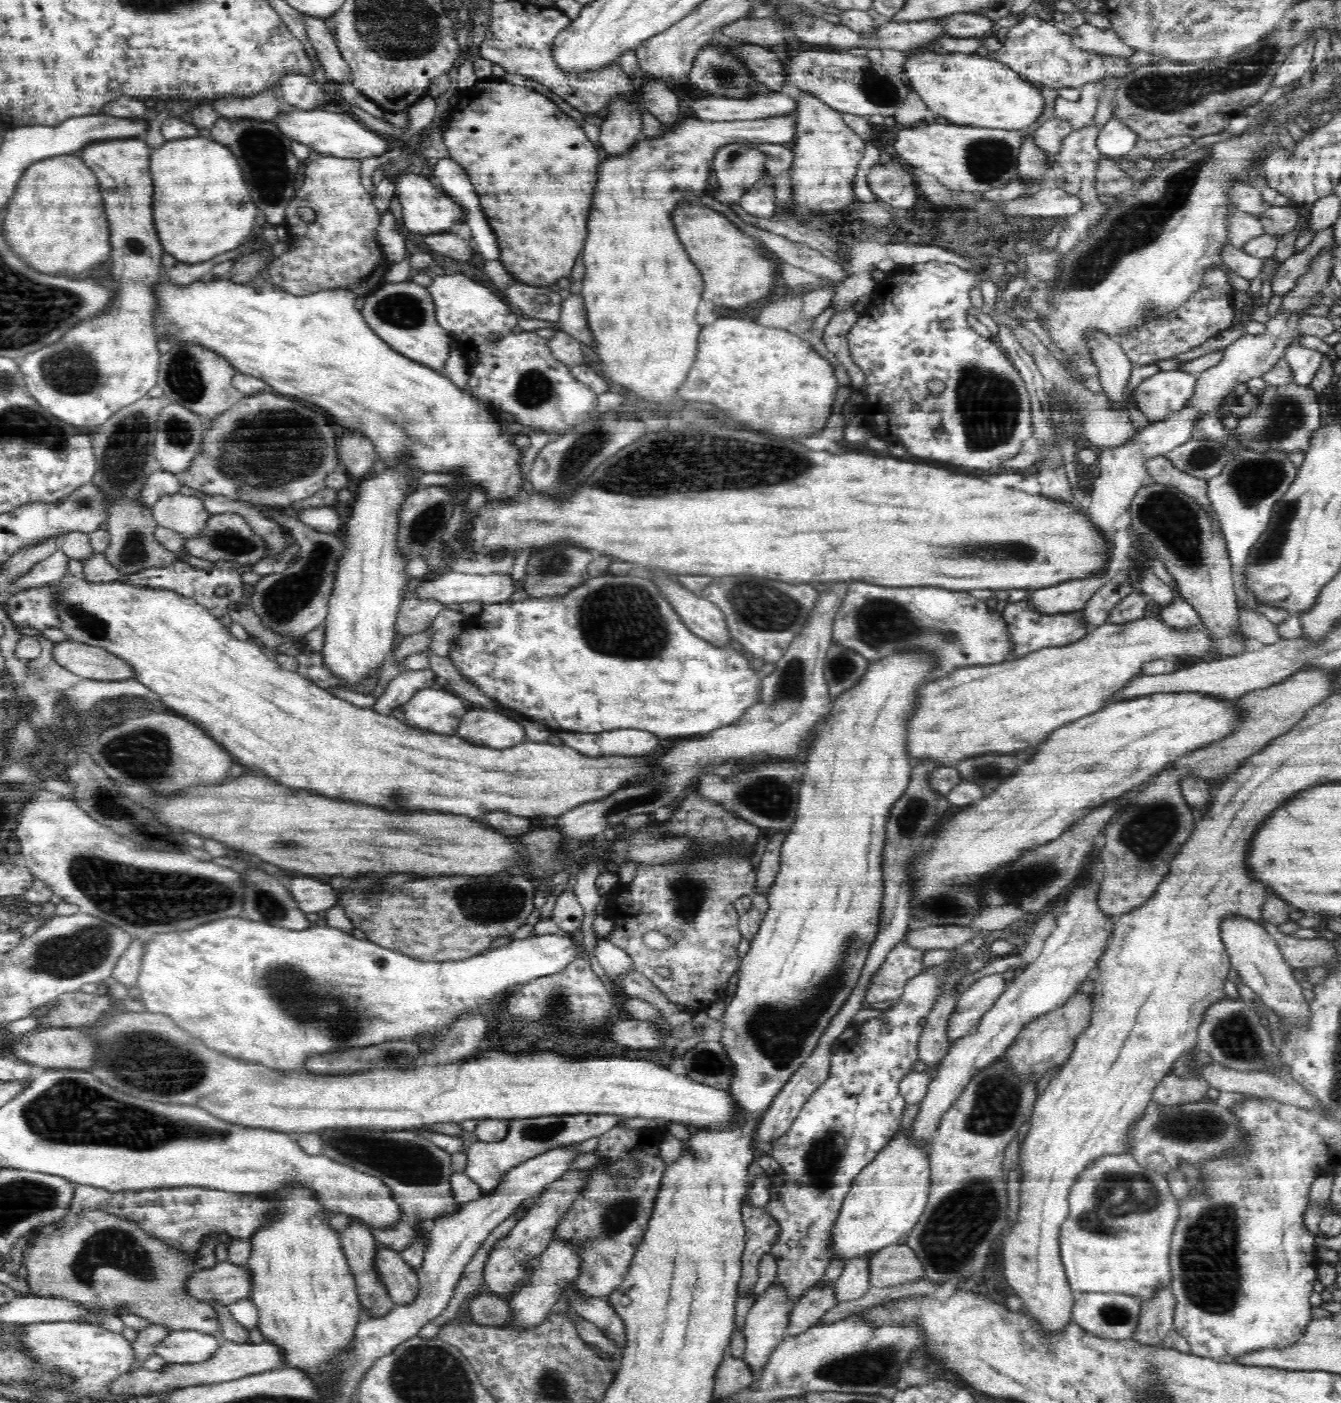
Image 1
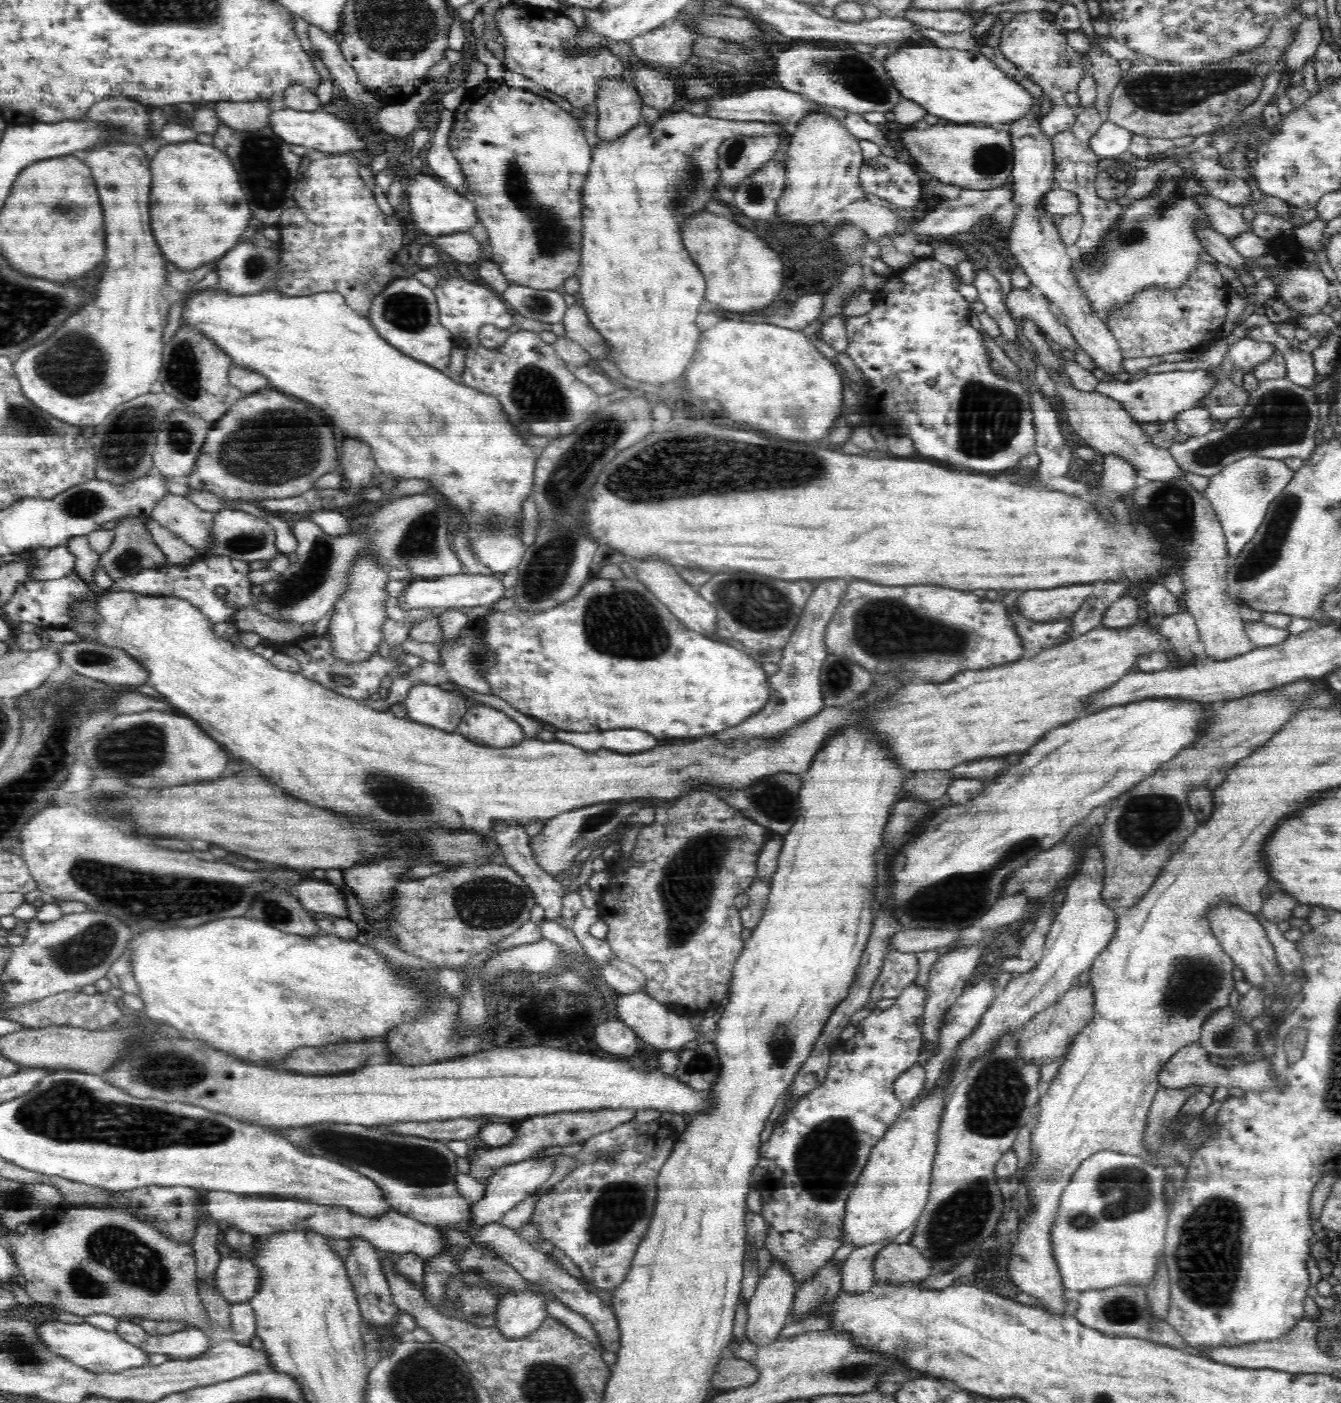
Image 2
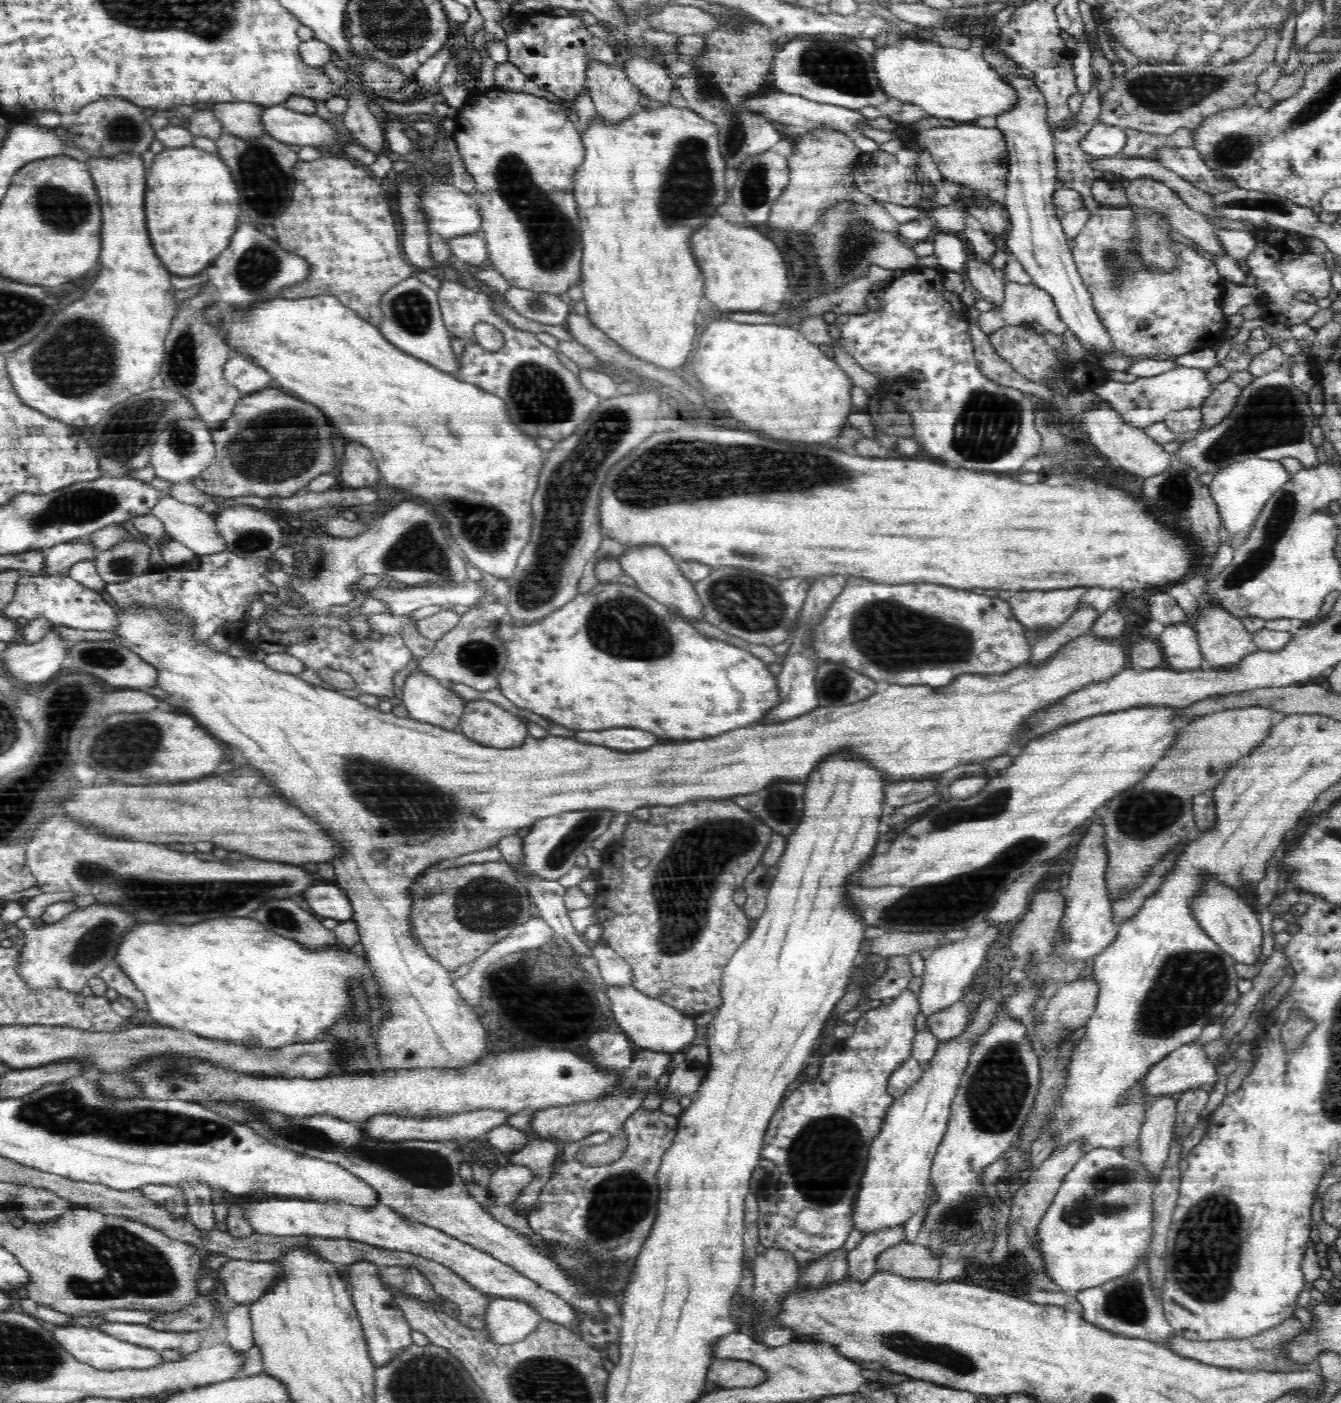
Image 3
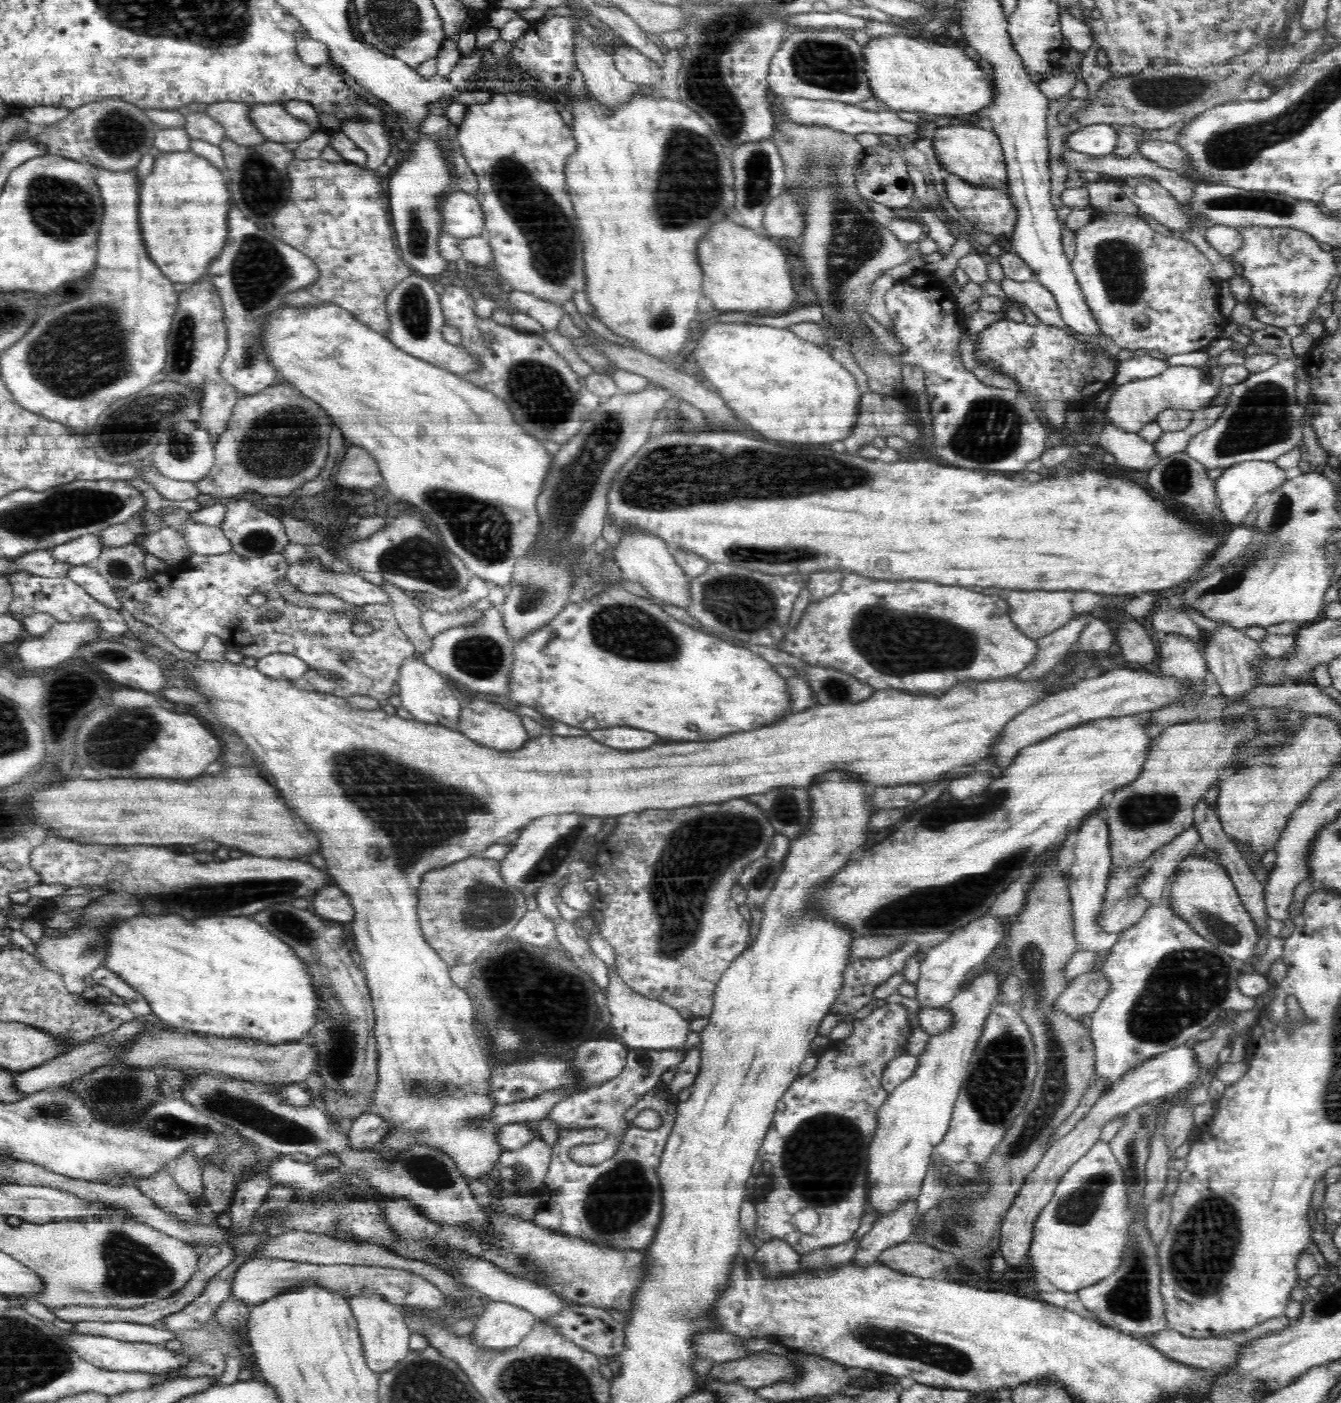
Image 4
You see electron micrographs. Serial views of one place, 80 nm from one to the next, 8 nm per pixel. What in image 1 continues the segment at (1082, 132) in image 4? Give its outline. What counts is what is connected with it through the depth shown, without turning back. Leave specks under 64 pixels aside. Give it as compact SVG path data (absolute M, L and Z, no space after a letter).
M1110 119L1100 130L1096 142L1100 154L1116 159L1132 153L1139 137L1118 119Z

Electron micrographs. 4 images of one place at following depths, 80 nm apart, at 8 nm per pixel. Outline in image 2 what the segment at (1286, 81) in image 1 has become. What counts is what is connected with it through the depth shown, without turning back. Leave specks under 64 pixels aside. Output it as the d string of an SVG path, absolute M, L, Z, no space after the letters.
M1307 16L1301 28L1297 31L1293 44L1287 48L1286 68L1283 75L1294 74L1307 64L1308 59L1316 54L1316 48L1322 41L1322 28L1318 16Z

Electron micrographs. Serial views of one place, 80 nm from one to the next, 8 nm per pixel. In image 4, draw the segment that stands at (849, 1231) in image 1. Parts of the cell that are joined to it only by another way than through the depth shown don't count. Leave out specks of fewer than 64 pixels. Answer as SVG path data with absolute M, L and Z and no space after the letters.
M988 970L986 974L978 976L968 988L957 992L953 1000L948 1002L944 1009L951 1010L955 1023L952 1027L938 1036L930 1038L930 1044L920 1059L918 1070L908 1077L904 1082L898 1084L893 1092L889 1094L888 1100L881 1106L876 1114L876 1134L868 1149L869 1165L867 1168L867 1181L870 1192L867 1194L867 1207L870 1210L881 1212L879 1218L888 1216L888 1212L896 1210L906 1200L916 1200L922 1188L922 1182L928 1174L931 1154L934 1147L942 1142L950 1122L955 1101L958 1099L963 1078L967 1072L967 1066L971 1060L974 1049L983 1034L986 1018L990 1012L990 1004L998 998L998 976L994 970Z

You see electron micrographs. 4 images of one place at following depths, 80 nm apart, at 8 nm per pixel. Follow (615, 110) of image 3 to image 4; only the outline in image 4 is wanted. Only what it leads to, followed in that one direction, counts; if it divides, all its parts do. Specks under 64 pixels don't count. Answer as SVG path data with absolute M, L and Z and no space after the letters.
M574 31L573 38L577 68L583 74L585 86L592 96L608 108L616 108L618 104L629 100L633 93L638 92L639 85L628 81L616 69L610 53L582 37L578 31Z

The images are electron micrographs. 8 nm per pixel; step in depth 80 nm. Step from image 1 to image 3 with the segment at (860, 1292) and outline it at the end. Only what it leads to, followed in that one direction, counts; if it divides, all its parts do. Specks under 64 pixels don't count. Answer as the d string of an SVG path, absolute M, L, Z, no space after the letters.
M904 1224L880 1228L878 1232L872 1232L864 1236L863 1240L850 1251L847 1256L848 1277L854 1279L865 1279L875 1272L877 1256L887 1248L904 1242Z

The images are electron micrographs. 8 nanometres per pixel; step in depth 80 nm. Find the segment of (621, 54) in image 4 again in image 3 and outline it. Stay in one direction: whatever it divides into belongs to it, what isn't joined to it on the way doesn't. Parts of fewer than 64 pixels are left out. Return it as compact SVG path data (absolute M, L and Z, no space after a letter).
M631 56L625 60L625 73L639 90L639 93L652 102L668 104L672 79L669 72L654 61L644 57Z

